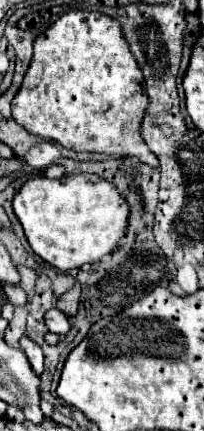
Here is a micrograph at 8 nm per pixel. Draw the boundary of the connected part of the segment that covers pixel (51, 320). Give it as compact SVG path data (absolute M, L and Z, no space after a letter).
M49 309L47 315L45 315L45 323L49 327L51 333L57 333L57 335L65 335L69 331L69 317L65 313L61 313L59 309Z

